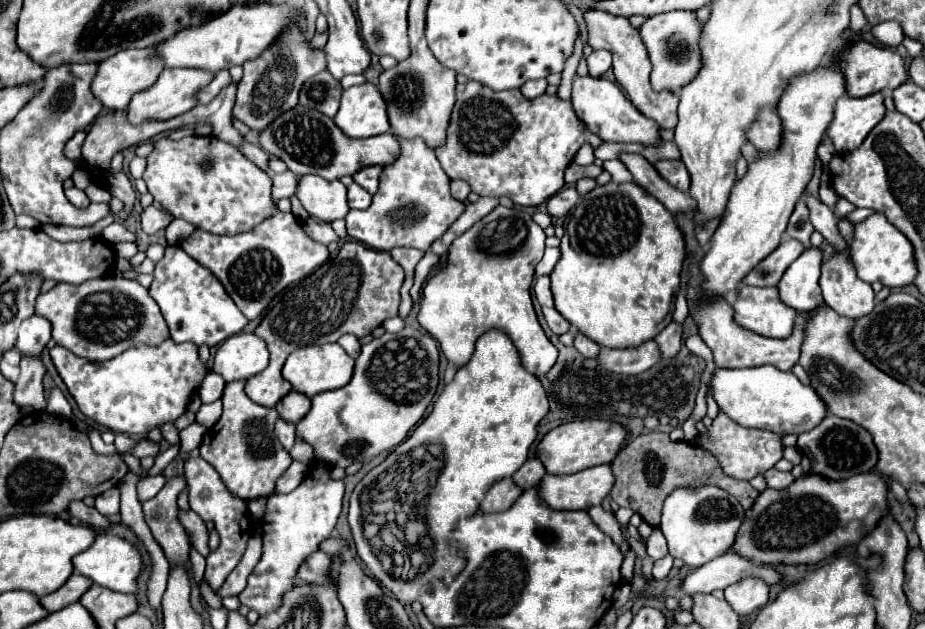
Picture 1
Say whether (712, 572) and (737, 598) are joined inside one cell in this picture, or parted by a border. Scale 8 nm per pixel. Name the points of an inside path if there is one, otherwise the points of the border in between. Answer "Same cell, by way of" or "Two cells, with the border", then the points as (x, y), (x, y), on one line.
Two cells, with the border (724, 591), (730, 584), (735, 584), (749, 577), (765, 580), (766, 584), (770, 585)

